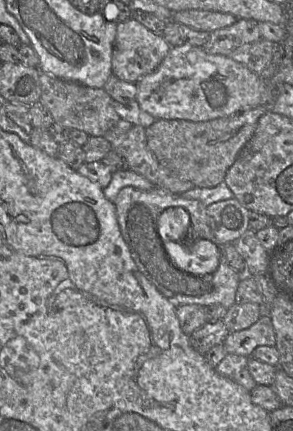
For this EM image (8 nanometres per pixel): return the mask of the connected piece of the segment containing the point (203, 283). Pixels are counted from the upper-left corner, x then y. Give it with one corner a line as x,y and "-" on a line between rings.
126,186
119,191
114,204
120,230
132,259
147,280
175,307
185,304
197,304
205,307
220,304
228,309
236,303
236,291
242,275
228,264
226,255
223,256
223,247
217,269
210,274
195,276
181,270
171,260
157,232
159,215
169,207
177,207
176,209
186,210
190,218
190,227
187,235
181,239
182,242
207,239
218,243
209,225
207,206
197,199
187,199
161,188
139,190
131,186

